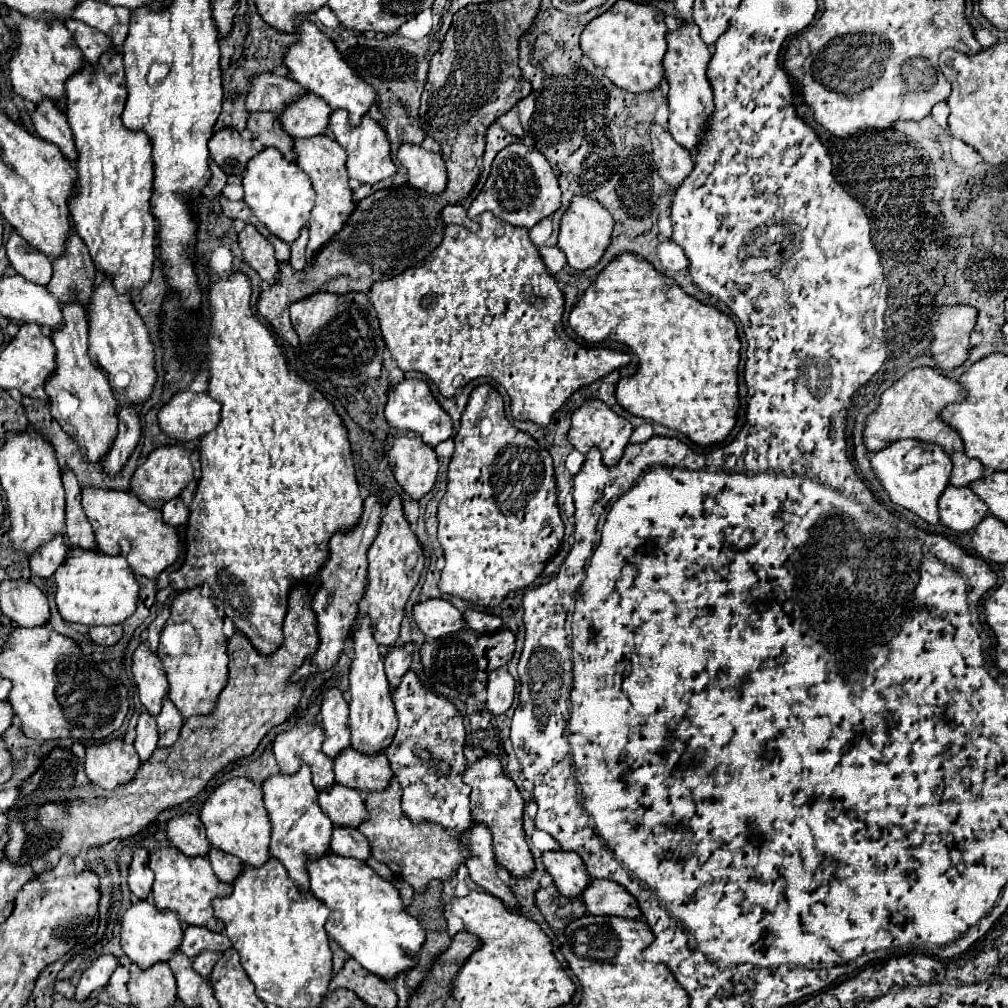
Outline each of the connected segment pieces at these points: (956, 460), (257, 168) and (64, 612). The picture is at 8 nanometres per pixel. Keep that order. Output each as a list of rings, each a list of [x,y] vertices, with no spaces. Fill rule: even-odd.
[[[916,367],[910,369],[902,379],[898,379],[890,389],[882,393],[882,403],[874,415],[868,417],[864,429],[864,443],[870,453],[886,449],[894,441],[900,439],[922,439],[930,443],[938,443],[950,455],[954,469],[952,469],[952,485],[966,487],[984,477],[984,465],[976,459],[964,455],[964,445],[960,435],[942,419],[942,409],[950,403],[960,403],[966,399],[966,389],[944,375],[940,375],[932,367]]]
[[[268,147],[248,161],[246,175],[244,175],[244,201],[252,209],[252,213],[268,227],[270,233],[274,233],[288,245],[294,241],[290,245],[292,257],[288,263],[296,271],[302,271],[306,265],[304,251],[306,251],[306,243],[308,243],[308,229],[304,229],[304,227],[308,225],[308,217],[310,217],[312,205],[314,205],[314,199],[316,199],[316,193],[312,189],[312,183],[308,181],[308,175],[296,163],[286,161],[278,149]]]
[[[72,549],[64,565],[60,565],[54,573],[56,579],[56,607],[64,621],[82,623],[92,627],[90,639],[96,645],[110,647],[122,639],[122,625],[138,607],[138,581],[122,555],[104,555],[86,549]],[[94,625],[110,625],[110,627],[94,627]]]

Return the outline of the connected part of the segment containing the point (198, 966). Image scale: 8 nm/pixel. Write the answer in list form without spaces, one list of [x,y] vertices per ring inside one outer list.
[[[204,951],[204,953],[200,953],[200,955],[194,959],[192,967],[196,969],[196,973],[200,973],[200,977],[210,979],[210,973],[212,973],[212,969],[214,969],[214,965],[216,965],[218,959],[220,959],[220,955],[216,955],[216,953],[212,953],[212,951]]]

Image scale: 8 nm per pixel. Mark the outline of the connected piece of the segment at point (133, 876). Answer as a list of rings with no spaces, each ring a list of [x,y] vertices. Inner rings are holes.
[[[138,847],[134,851],[134,859],[128,873],[128,887],[136,895],[136,899],[148,899],[152,891],[154,873],[148,869],[148,851],[144,847]]]

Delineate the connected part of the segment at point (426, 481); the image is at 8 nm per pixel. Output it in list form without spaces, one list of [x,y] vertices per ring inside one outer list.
[[[402,435],[388,451],[390,469],[406,495],[422,499],[436,483],[438,457],[420,435]]]

